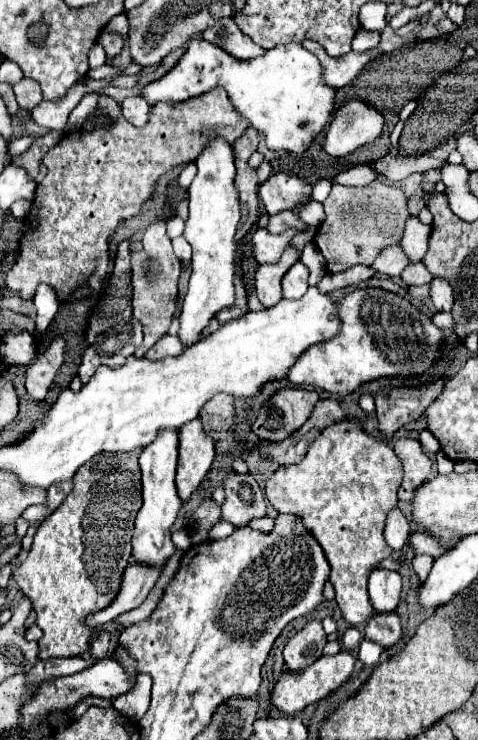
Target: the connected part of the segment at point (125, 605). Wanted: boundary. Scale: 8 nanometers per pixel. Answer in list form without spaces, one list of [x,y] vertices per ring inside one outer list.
[[[128,562],[128,568],[124,570],[120,592],[116,594],[116,600],[112,600],[112,604],[108,608],[86,616],[84,624],[90,628],[100,628],[102,624],[110,622],[112,618],[120,616],[122,612],[138,608],[146,600],[148,592],[152,590],[158,574],[160,574],[160,568],[148,568],[148,566],[140,568],[140,564]]]

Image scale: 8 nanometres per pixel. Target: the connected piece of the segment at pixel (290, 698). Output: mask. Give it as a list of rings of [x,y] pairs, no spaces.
[[[340,652],[336,656],[322,656],[314,664],[310,664],[306,670],[300,672],[282,672],[280,680],[272,688],[272,704],[286,716],[294,716],[300,710],[304,710],[308,704],[318,702],[326,698],[330,692],[334,692],[354,670],[354,656],[350,652]]]

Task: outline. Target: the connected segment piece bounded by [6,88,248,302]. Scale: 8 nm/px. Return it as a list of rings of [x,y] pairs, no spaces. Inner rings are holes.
[[[214,88],[180,104],[156,104],[150,110],[148,124],[144,124],[142,128],[134,128],[132,124],[122,120],[118,103],[106,94],[99,96],[97,109],[98,114],[106,118],[104,122],[98,122],[92,130],[76,130],[66,134],[42,158],[48,172],[38,184],[30,212],[24,218],[16,264],[6,274],[6,286],[24,302],[34,298],[34,292],[40,284],[52,286],[60,302],[76,300],[84,288],[88,288],[88,296],[96,296],[102,290],[102,284],[110,270],[112,234],[116,232],[120,222],[140,212],[142,204],[154,194],[158,178],[178,166],[196,160],[206,144],[210,144],[214,138],[224,138],[232,144],[248,126],[248,122],[230,104],[224,88]]]

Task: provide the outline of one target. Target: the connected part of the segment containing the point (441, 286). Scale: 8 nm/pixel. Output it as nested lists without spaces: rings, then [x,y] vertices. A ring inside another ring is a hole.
[[[434,278],[428,286],[430,286],[430,298],[432,298],[436,310],[438,312],[450,312],[454,298],[452,298],[452,288],[450,288],[448,280]]]

